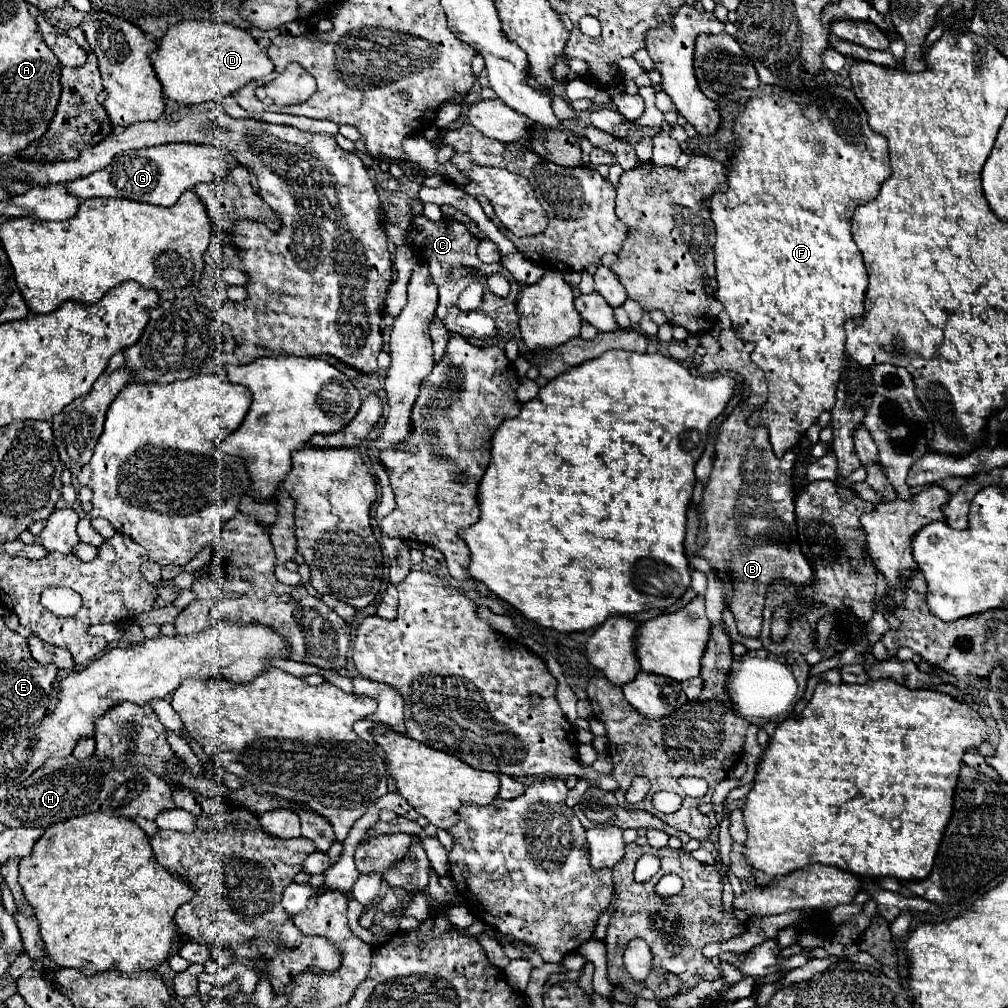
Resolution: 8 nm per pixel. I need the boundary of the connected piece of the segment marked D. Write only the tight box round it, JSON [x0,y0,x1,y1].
[150,21,274,105]

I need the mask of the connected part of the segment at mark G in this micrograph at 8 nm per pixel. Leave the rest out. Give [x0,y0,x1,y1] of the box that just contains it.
[66,143,230,207]

